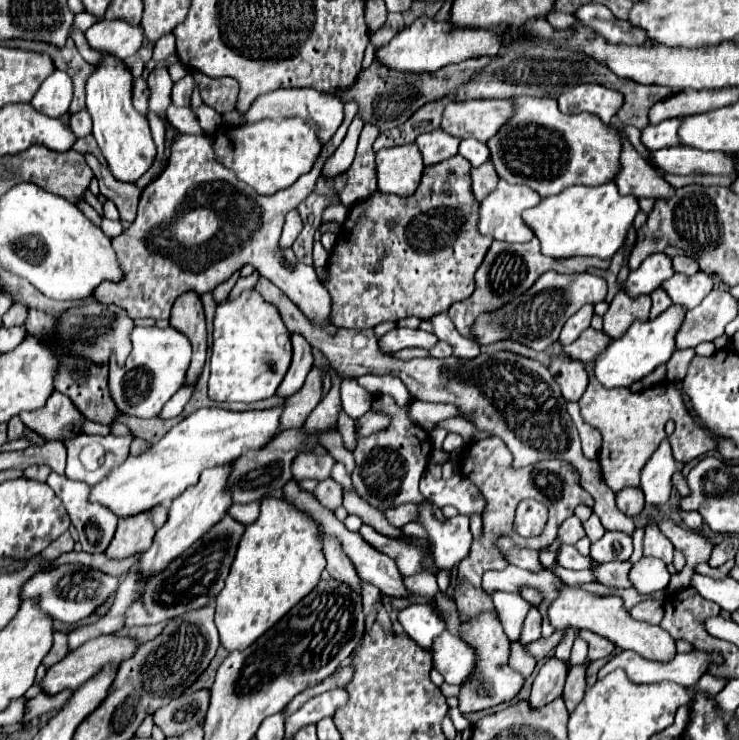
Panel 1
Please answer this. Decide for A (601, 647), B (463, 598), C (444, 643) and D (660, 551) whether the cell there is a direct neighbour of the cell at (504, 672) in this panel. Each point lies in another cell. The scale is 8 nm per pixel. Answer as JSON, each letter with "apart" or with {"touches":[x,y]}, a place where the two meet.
{"A":"apart","B":{"touches":[476,614]},"C":{"touches":[475,659]},"D":"apart"}

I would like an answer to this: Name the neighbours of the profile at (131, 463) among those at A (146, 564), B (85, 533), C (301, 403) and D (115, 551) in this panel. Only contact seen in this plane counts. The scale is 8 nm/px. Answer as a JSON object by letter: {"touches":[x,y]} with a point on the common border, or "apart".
{"A":{"touches":[200,477]},"B":{"touches":[101,504]},"C":{"touches":[279,416]},"D":{"touches":[143,511]}}

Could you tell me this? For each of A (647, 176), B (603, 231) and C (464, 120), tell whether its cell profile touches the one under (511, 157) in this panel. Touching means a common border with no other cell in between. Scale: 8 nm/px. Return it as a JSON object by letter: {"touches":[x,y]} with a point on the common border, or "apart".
{"A":{"touches":[620,152]},"B":{"touches":[576,184]},"C":{"touches":[504,122]}}

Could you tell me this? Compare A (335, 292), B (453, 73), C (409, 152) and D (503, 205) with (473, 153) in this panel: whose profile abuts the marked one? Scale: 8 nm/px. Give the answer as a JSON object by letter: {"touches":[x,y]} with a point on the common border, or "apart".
{"A":{"touches":[466,159]},"B":"apart","C":"apart","D":"apart"}

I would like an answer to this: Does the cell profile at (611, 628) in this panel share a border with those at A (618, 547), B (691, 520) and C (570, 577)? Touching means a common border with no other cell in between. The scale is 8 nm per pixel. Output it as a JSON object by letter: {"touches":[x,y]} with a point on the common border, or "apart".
{"A":"apart","B":"apart","C":{"touches":[571,585]}}

